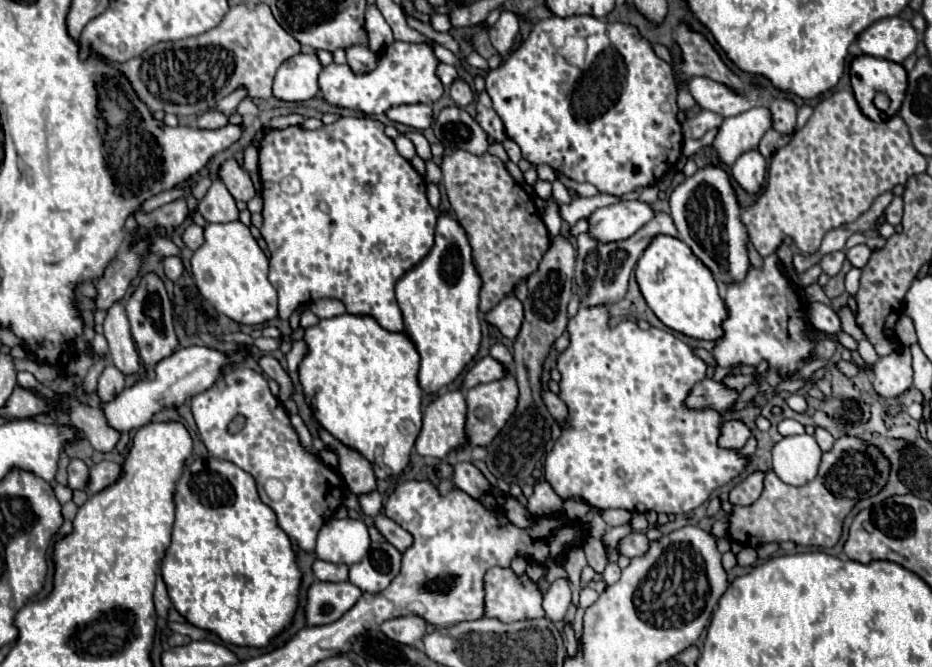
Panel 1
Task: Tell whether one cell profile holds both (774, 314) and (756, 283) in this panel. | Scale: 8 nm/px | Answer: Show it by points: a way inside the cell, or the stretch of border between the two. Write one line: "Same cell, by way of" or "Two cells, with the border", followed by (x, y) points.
Same cell, by way of (749, 301)

